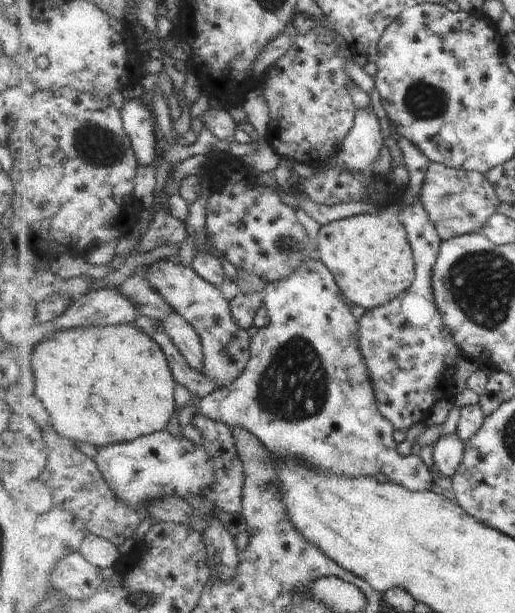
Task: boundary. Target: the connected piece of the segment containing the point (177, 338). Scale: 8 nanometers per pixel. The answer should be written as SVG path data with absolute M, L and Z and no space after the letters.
M176 311L164 318L162 325L164 325L169 337L181 352L192 372L203 375L205 371L203 343L194 326Z

